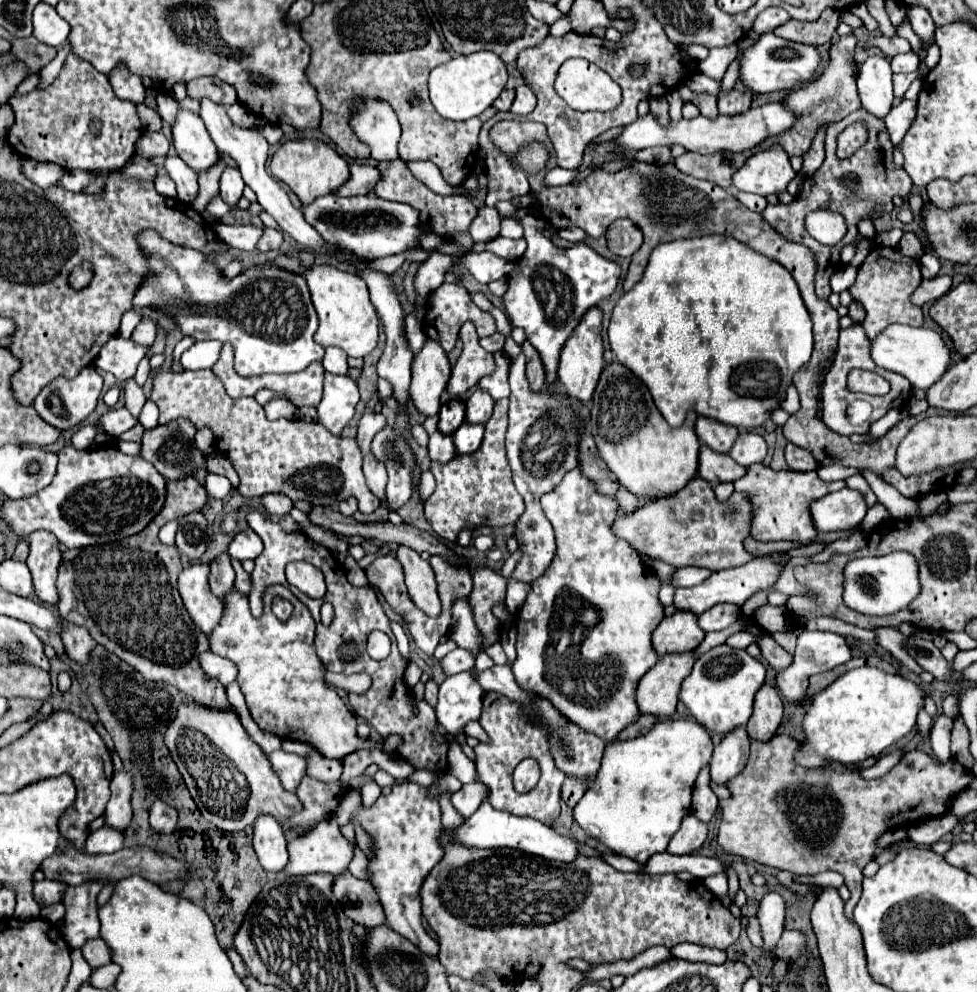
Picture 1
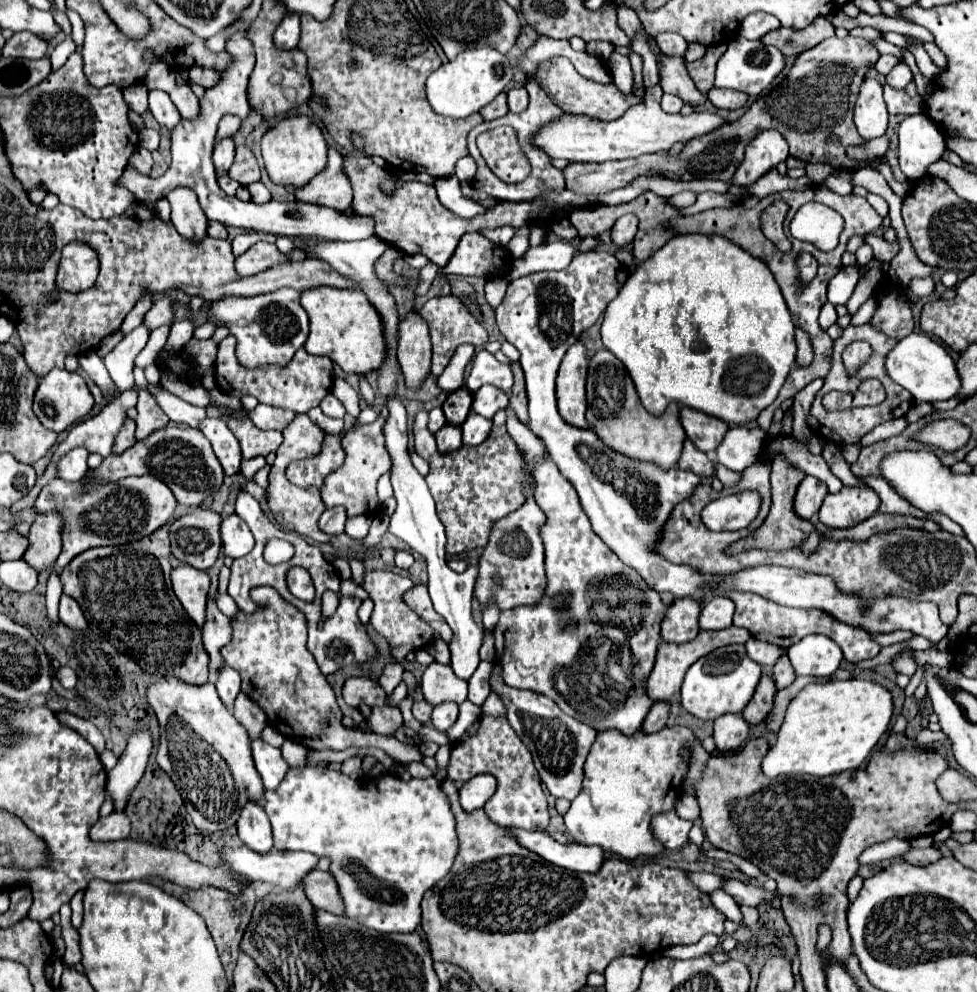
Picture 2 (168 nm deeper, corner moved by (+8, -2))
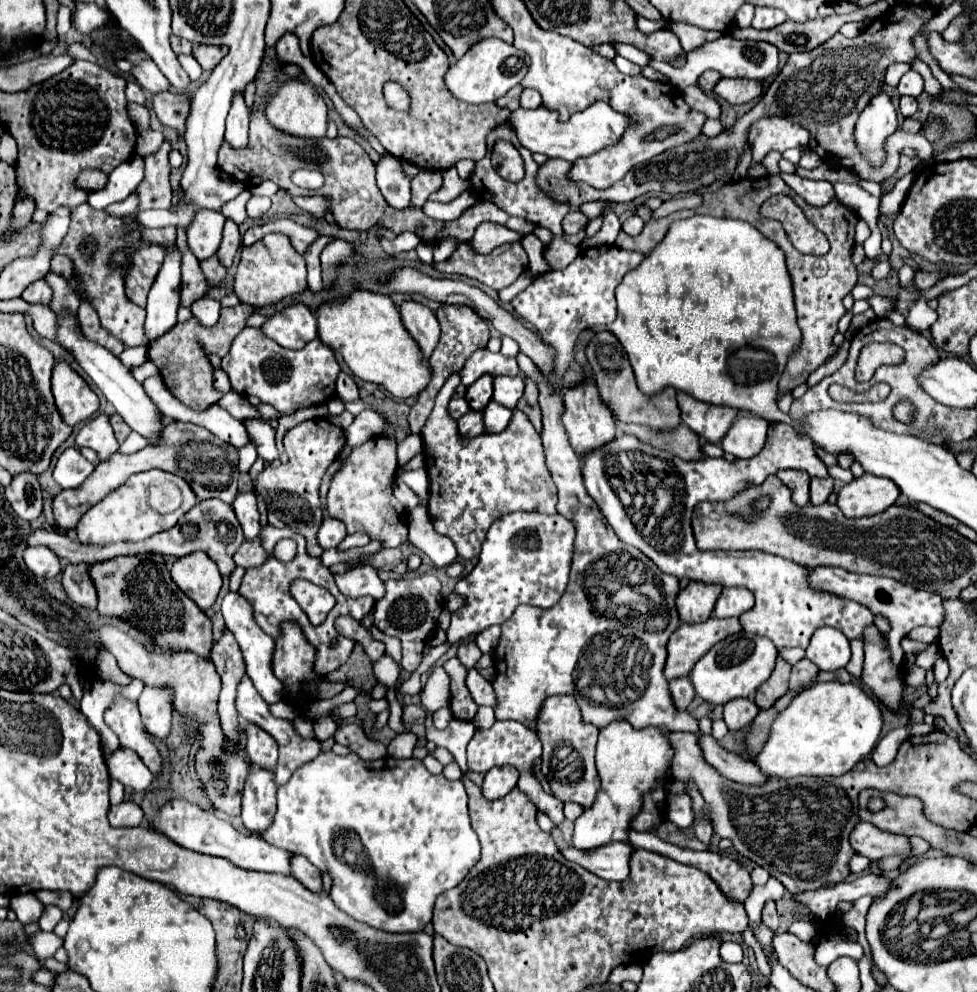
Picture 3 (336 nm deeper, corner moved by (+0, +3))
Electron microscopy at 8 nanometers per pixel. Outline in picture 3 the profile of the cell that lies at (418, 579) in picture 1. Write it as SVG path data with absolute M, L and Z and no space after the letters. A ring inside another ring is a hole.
M470 640L470 642L460 642L458 644L458 658L460 658L460 662L470 670L474 664L476 664L476 660L482 656L482 652L476 648L476 642L474 640Z

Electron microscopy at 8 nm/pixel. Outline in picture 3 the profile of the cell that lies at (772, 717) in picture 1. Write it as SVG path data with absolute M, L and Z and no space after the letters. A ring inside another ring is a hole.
M782 658L776 660L776 668L772 672L772 676L756 690L756 706L760 710L768 710L782 694L786 694L788 690L788 676L790 676L790 664L784 662Z

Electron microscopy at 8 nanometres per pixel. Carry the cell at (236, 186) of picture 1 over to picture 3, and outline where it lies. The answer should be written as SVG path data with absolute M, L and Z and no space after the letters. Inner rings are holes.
M236 96L230 108L230 114L226 118L226 142L242 150L248 144L248 122L250 122L250 112L246 110L244 98Z

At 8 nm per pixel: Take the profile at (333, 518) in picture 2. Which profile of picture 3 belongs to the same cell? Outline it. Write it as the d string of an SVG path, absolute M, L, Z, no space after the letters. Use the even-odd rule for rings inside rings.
M326 518L320 526L320 532L318 532L318 542L322 548L336 548L344 536L346 536L346 528L344 528L344 522L342 520L336 520L336 518Z

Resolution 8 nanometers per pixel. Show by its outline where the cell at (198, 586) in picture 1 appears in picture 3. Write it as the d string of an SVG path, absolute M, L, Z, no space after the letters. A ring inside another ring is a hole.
M192 552L178 558L170 570L178 588L198 604L200 610L208 610L222 588L222 576L218 566L204 552Z

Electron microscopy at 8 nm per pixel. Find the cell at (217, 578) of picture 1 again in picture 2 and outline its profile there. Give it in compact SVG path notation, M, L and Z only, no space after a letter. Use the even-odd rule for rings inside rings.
M208 599L208 617L206 617L206 623L202 627L202 633L204 633L204 647L210 655L210 673L216 675L226 663L220 655L220 649L224 645L230 643L232 639L232 625L228 621L228 617L224 617L212 599Z

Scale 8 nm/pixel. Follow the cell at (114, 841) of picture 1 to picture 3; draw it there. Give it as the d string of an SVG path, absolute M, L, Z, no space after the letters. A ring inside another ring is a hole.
M122 802L118 806L110 806L108 820L114 828L134 828L142 824L142 808L134 802Z

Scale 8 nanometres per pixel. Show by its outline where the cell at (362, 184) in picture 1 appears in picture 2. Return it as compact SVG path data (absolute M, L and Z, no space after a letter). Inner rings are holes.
M330 145L326 169L318 173L306 187L294 193L296 201L316 203L346 213L352 205L352 187L348 185L348 179L344 179L340 165L342 165L342 155L338 153L336 147Z

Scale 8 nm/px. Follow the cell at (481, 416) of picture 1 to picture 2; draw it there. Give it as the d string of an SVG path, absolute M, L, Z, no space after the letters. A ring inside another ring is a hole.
M484 385L474 393L472 411L492 419L494 413L500 409L506 409L506 405L508 405L508 393L504 393L502 389L496 389L494 385Z

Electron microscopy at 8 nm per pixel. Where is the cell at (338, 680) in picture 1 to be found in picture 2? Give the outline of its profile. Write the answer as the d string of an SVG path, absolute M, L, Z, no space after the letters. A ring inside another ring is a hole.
M366 677L346 679L342 695L344 695L344 701L354 709L358 709L362 703L366 705L384 705L386 703L384 689Z

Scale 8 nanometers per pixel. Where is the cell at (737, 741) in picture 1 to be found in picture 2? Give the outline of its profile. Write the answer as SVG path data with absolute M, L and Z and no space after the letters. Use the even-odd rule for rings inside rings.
M726 713L714 721L714 739L720 751L740 747L748 737L748 723L742 715Z

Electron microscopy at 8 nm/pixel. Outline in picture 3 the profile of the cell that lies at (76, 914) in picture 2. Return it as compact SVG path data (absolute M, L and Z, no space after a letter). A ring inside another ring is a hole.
M36 932L36 936L32 936L28 942L32 942L32 948L38 960L54 958L56 950L64 944L64 940L54 932Z

